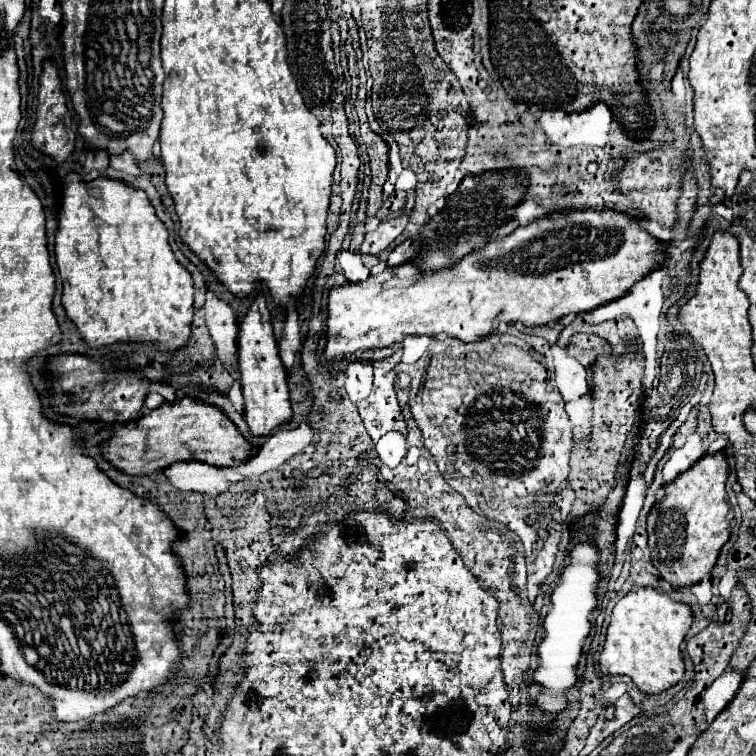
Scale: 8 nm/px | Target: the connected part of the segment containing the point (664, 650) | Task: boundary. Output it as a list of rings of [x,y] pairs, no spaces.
[[[654,587],[630,591],[622,597],[608,625],[600,669],[612,675],[628,675],[644,693],[662,693],[684,677],[684,661],[680,645],[692,625],[692,609],[686,603],[672,601]]]

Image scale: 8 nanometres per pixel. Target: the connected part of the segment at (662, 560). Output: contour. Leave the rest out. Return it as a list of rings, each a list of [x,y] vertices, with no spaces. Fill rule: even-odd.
[[[722,451],[704,455],[672,483],[664,485],[658,501],[648,513],[648,547],[652,563],[658,565],[660,577],[674,589],[690,587],[702,581],[714,567],[720,549],[730,539],[730,521],[734,509],[726,495],[728,461]]]

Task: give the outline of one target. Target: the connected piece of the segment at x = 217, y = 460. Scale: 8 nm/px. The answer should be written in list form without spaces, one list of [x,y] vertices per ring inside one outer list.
[[[184,397],[182,401],[176,401],[172,405],[162,403],[158,409],[144,413],[138,421],[130,421],[126,425],[106,425],[106,429],[110,431],[110,437],[102,445],[102,455],[114,469],[126,475],[150,475],[154,471],[170,467],[174,461],[196,461],[196,459],[202,463],[212,463],[216,467],[232,467],[248,461],[250,455],[254,453],[252,445],[242,439],[240,431],[220,409],[216,409],[214,405],[194,401],[190,397]]]

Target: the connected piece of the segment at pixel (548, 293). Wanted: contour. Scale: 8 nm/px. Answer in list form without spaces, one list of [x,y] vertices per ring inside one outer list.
[[[612,207],[572,209],[564,215],[566,217],[558,219],[536,219],[502,239],[492,239],[486,247],[472,251],[454,267],[422,273],[416,263],[404,263],[388,267],[380,275],[370,275],[362,283],[334,287],[328,297],[328,343],[324,355],[334,359],[356,351],[390,347],[408,335],[446,333],[458,341],[470,343],[490,335],[502,319],[504,323],[520,321],[524,327],[546,325],[564,315],[592,311],[594,307],[620,299],[634,283],[642,281],[668,259],[668,253],[660,249],[660,241],[652,237],[638,219]]]

